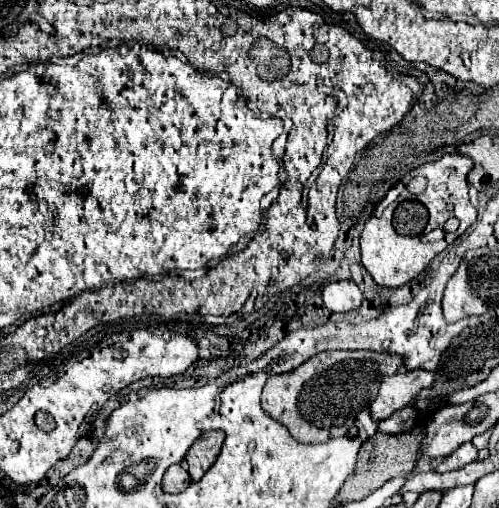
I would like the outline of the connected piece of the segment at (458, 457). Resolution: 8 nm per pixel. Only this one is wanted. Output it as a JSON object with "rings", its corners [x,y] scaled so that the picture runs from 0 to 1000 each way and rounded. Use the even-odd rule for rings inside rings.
{"rings":[[[928,872],[908,896],[900,896],[900,900],[892,900],[880,915],[876,915],[876,923],[872,927],[908,927],[908,923],[924,923],[924,919],[932,919],[936,911],[944,911],[944,907],[952,907],[956,904],[956,880],[948,876],[948,872]]]}

